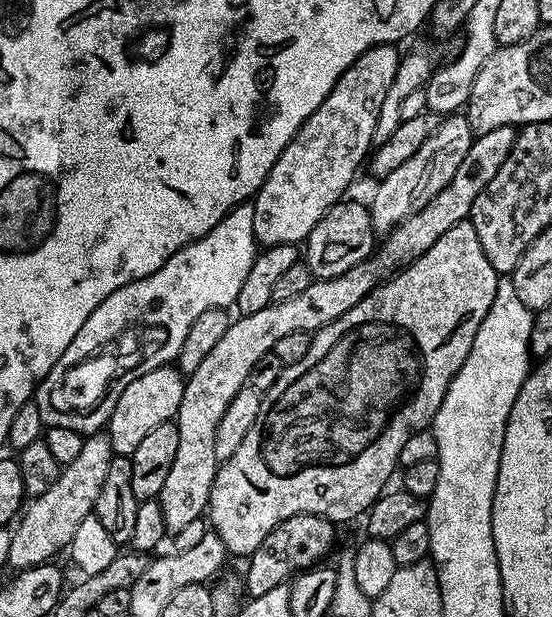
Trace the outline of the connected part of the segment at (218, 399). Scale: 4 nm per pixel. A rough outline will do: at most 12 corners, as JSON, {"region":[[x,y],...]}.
{"region":[[516,126],[475,137],[457,175],[366,261],[232,320],[186,378],[168,534],[208,512],[217,425],[257,359],[314,334],[468,220]]}

